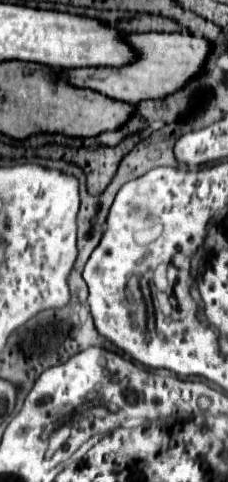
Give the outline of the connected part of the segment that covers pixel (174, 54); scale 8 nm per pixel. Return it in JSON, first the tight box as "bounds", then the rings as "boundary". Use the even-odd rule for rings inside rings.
{"bounds":[64,33,212,103],"boundary":[[[132,33],[126,37],[130,45],[140,51],[140,59],[124,67],[84,67],[64,71],[64,77],[78,87],[88,87],[108,97],[140,103],[148,99],[164,99],[186,87],[188,81],[206,71],[206,59],[212,51],[212,45],[204,37],[194,37],[190,33]]]}

